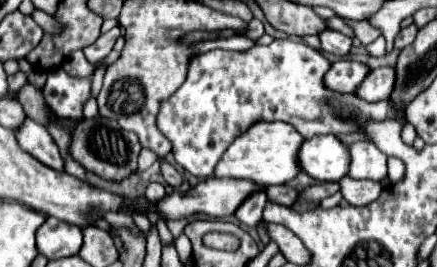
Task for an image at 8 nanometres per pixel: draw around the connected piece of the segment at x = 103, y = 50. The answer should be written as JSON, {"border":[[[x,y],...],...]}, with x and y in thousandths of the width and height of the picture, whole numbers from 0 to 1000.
{"border":[[[263,97],[259,112],[249,112],[245,127],[231,127],[208,172],[199,172],[199,180],[190,180],[190,195],[195,195],[195,217],[208,232],[208,240],[227,240],[254,187],[259,187],[259,172],[263,172],[263,150],[277,135],[277,112],[272,112],[272,97]]]}

